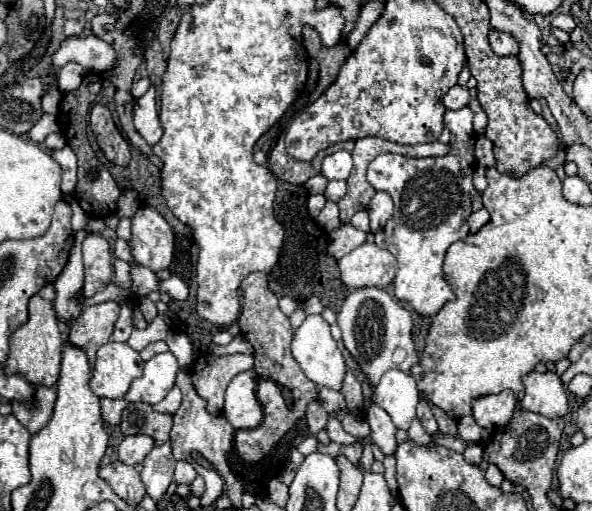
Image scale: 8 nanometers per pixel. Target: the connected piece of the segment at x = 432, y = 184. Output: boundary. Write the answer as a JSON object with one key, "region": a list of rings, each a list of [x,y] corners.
{"region":[[[464,106],[460,110],[448,110],[444,114],[444,126],[452,130],[452,140],[450,140],[450,152],[442,158],[408,158],[408,156],[400,156],[400,154],[380,154],[368,164],[368,182],[376,190],[388,192],[394,200],[394,216],[384,228],[386,244],[388,244],[386,248],[396,256],[396,260],[400,264],[400,270],[394,278],[394,294],[398,300],[410,304],[412,310],[416,310],[422,316],[434,316],[448,300],[454,300],[454,292],[448,286],[446,278],[442,276],[444,254],[452,242],[460,240],[464,212],[474,212],[474,206],[476,206],[476,210],[482,208],[480,194],[478,194],[478,200],[472,200],[474,142],[476,142],[472,118],[474,118],[474,112],[468,106]]]}

